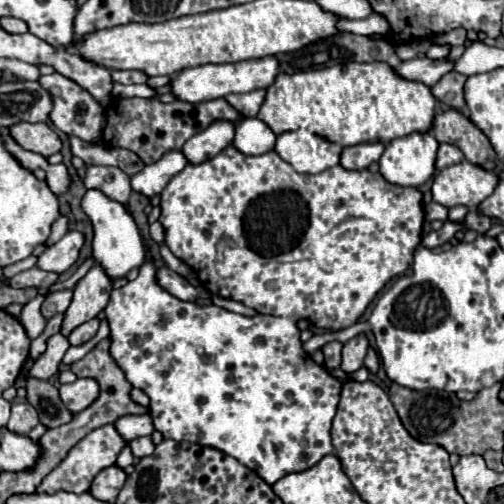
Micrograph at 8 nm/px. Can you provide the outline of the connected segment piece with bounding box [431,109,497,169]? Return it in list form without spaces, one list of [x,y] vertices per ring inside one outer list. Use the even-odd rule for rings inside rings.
[[[449,109],[449,111],[437,113],[433,119],[431,133],[439,143],[457,145],[463,151],[463,155],[467,157],[467,161],[481,165],[485,169],[495,167],[497,155],[489,143],[489,139],[485,137],[485,133],[481,129],[477,129],[477,125],[473,125],[471,119],[465,119],[459,111]]]

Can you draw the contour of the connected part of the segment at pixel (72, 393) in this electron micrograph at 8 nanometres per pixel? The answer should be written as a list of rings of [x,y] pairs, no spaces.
[[[77,379],[75,383],[59,387],[61,401],[71,413],[79,413],[87,409],[99,397],[99,391],[101,389],[95,379]]]

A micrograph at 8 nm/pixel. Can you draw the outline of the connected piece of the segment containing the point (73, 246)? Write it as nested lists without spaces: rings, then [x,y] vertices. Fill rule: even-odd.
[[[69,231],[61,241],[47,247],[37,261],[37,267],[43,271],[63,273],[79,259],[79,251],[85,243],[85,235],[81,231]]]

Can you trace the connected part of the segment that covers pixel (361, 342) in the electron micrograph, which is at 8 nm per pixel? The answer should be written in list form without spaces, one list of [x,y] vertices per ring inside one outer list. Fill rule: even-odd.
[[[361,333],[355,339],[347,341],[343,345],[343,363],[341,363],[341,369],[347,371],[347,373],[357,371],[363,365],[367,349],[369,349],[369,339],[367,339],[365,333]]]

